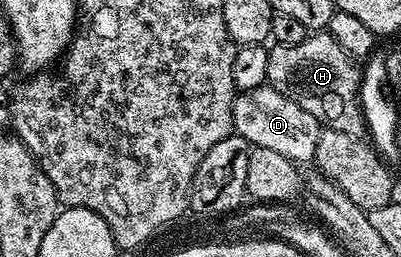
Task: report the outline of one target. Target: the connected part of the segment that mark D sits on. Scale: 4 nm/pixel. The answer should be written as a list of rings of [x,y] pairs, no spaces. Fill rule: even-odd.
[[[263,84],[252,92],[239,92],[233,102],[233,132],[247,140],[248,145],[273,150],[293,162],[299,160],[314,161],[317,150],[317,138],[321,125],[309,110],[301,110],[297,102],[285,98],[270,84]]]

